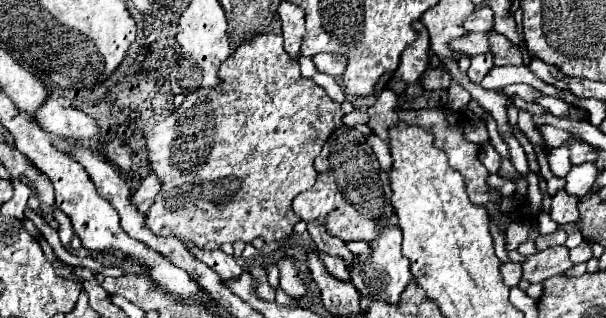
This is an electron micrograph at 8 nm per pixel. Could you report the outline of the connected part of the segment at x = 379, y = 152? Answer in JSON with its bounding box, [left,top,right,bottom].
[366,134,392,172]

